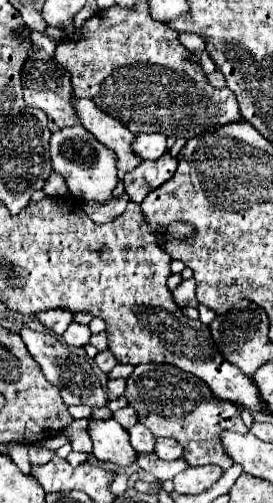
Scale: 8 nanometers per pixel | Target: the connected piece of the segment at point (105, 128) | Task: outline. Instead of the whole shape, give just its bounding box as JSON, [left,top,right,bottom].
[73,98,139,172]

